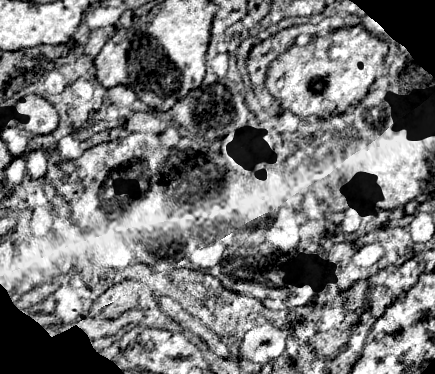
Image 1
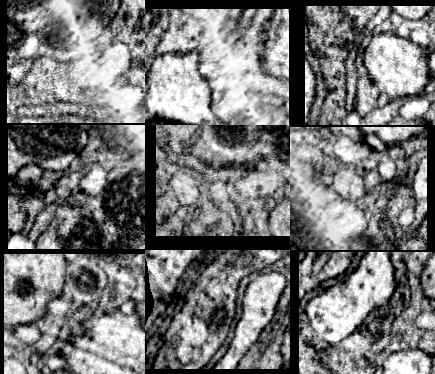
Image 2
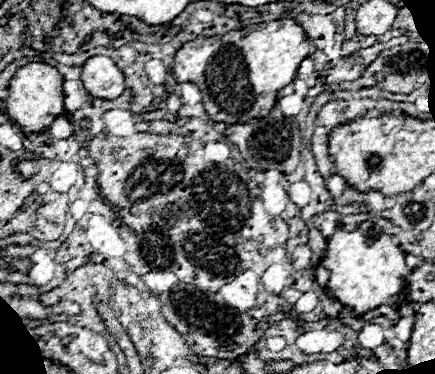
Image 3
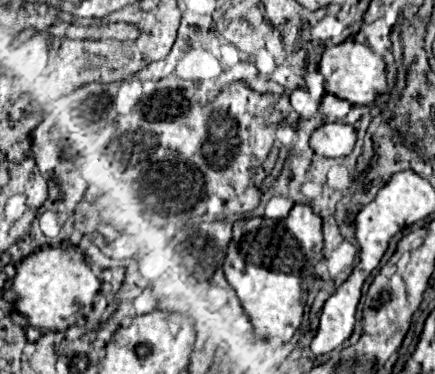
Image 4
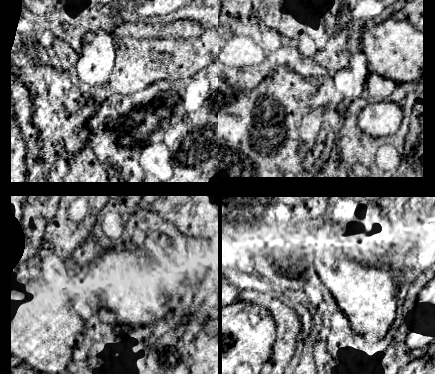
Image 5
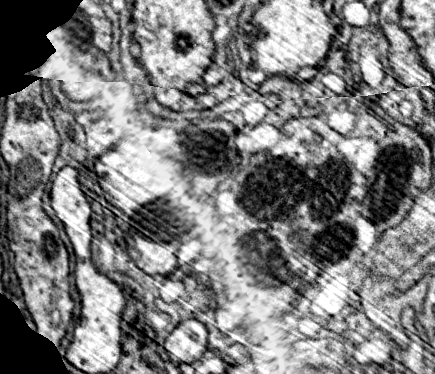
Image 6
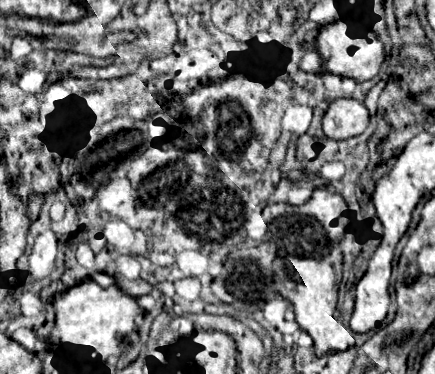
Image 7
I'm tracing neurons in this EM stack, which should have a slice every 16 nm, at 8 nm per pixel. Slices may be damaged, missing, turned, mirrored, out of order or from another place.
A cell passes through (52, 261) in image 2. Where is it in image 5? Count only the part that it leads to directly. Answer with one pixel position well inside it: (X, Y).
(238, 334)

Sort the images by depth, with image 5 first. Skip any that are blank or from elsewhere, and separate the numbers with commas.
5, 4, 1, 6, 3, 7, 2

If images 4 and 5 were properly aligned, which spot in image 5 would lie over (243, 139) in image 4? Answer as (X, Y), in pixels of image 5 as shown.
(290, 123)

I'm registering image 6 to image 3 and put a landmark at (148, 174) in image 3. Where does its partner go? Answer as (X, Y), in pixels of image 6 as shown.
(261, 266)

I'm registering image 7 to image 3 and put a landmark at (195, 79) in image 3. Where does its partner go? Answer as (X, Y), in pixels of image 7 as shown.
(310, 205)

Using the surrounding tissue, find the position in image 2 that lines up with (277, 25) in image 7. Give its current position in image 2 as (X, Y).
(168, 207)

